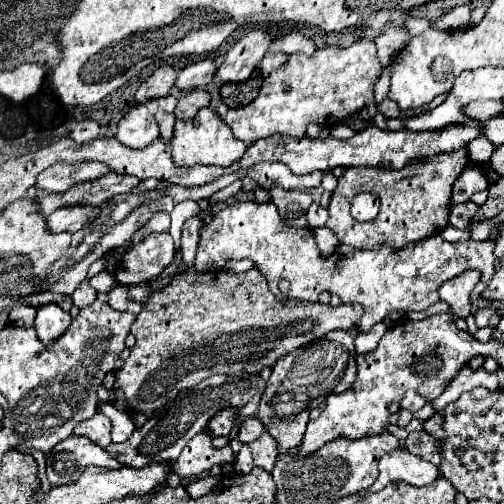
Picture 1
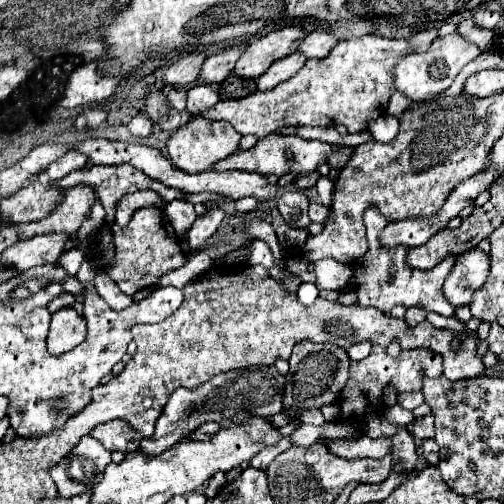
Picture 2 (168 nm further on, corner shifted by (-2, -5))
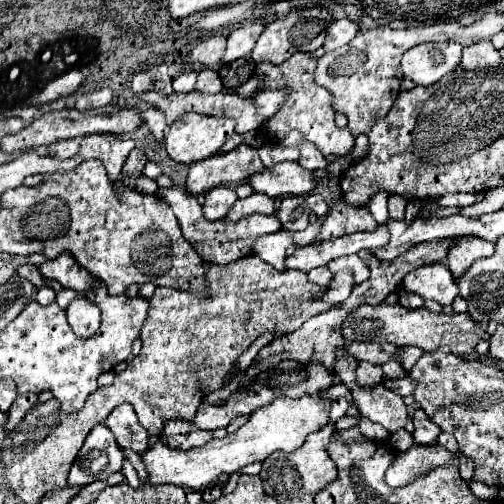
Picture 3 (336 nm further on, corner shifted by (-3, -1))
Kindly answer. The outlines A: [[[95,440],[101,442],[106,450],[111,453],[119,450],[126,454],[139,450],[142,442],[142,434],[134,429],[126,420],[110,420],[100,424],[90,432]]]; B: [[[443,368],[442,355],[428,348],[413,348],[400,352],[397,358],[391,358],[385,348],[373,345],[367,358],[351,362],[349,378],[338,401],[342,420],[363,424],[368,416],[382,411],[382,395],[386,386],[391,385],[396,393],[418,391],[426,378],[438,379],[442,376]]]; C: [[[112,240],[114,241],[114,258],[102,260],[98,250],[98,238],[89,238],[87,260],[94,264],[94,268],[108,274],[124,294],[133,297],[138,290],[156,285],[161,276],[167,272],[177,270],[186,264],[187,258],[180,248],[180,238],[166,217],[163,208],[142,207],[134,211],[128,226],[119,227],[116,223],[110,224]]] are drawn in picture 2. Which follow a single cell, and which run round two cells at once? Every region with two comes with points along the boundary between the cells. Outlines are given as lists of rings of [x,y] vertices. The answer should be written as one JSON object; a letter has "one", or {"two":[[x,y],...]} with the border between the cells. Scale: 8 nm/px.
{"A":"one","B":"one","C":"one"}

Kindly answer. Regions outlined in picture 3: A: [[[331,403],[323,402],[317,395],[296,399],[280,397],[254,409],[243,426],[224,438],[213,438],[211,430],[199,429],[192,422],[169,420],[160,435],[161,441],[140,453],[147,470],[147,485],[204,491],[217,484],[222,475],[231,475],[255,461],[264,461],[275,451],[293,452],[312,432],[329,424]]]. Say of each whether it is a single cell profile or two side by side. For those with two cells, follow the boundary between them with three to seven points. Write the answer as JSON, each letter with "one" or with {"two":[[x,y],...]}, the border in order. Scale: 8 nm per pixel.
{"A":{"two":[[212,438],[205,443],[187,448],[175,447],[161,441]]}}

